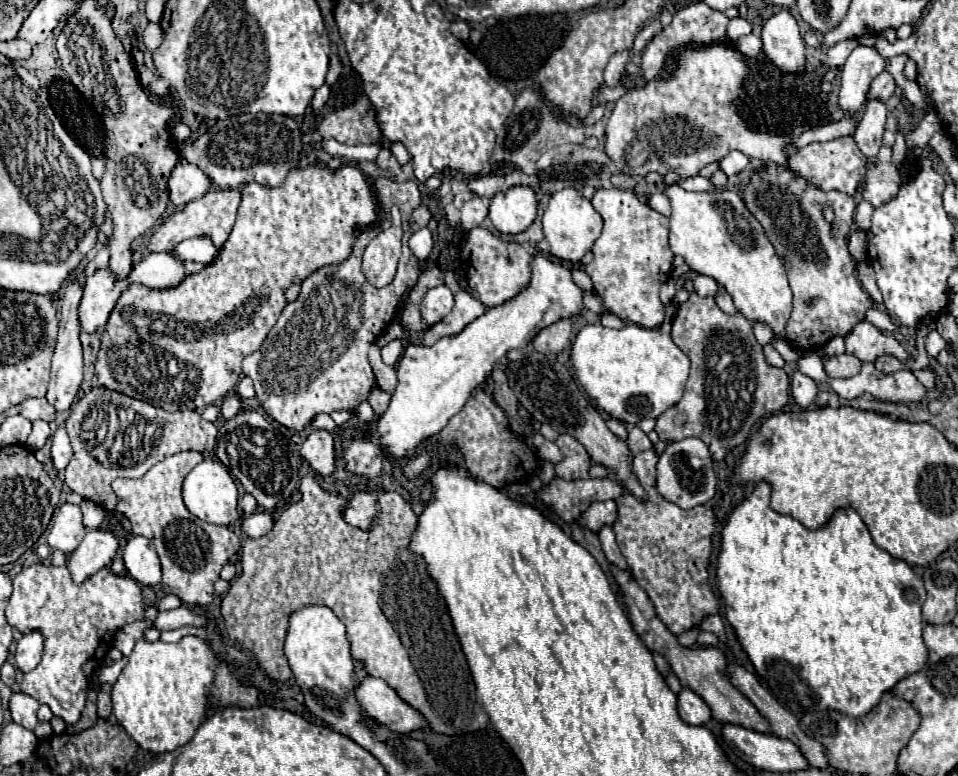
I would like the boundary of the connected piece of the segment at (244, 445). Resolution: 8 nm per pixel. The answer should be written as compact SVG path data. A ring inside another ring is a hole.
M242 410L232 420L226 420L218 430L218 454L222 444L226 446L226 454L230 458L230 472L234 472L244 490L258 500L258 506L274 510L280 502L290 498L292 490L300 482L300 454L296 450L290 450L288 438L280 432L274 420L268 420L256 410Z

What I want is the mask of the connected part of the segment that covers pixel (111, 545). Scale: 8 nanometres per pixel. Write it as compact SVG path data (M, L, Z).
M90 530L68 560L70 576L76 584L106 568L118 550L118 538L110 530Z

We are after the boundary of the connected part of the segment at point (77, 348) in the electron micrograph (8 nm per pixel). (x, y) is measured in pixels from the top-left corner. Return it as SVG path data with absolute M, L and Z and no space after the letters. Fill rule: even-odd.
M84 264L72 272L72 276L68 278L70 284L66 284L66 294L62 300L62 308L60 308L60 328L58 328L58 340L56 340L56 348L54 348L54 356L52 356L52 374L50 374L50 384L48 384L48 392L46 392L46 400L56 408L56 410L68 410L80 390L82 384L82 346L80 346L80 322L78 322L78 304L82 298L82 288L78 286L78 276L82 272Z

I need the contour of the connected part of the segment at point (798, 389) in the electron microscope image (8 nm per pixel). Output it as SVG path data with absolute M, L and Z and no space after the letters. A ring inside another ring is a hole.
M798 370L794 372L790 386L792 386L792 396L804 396L804 408L808 408L814 402L816 394L818 394L818 384L814 380L806 378Z

